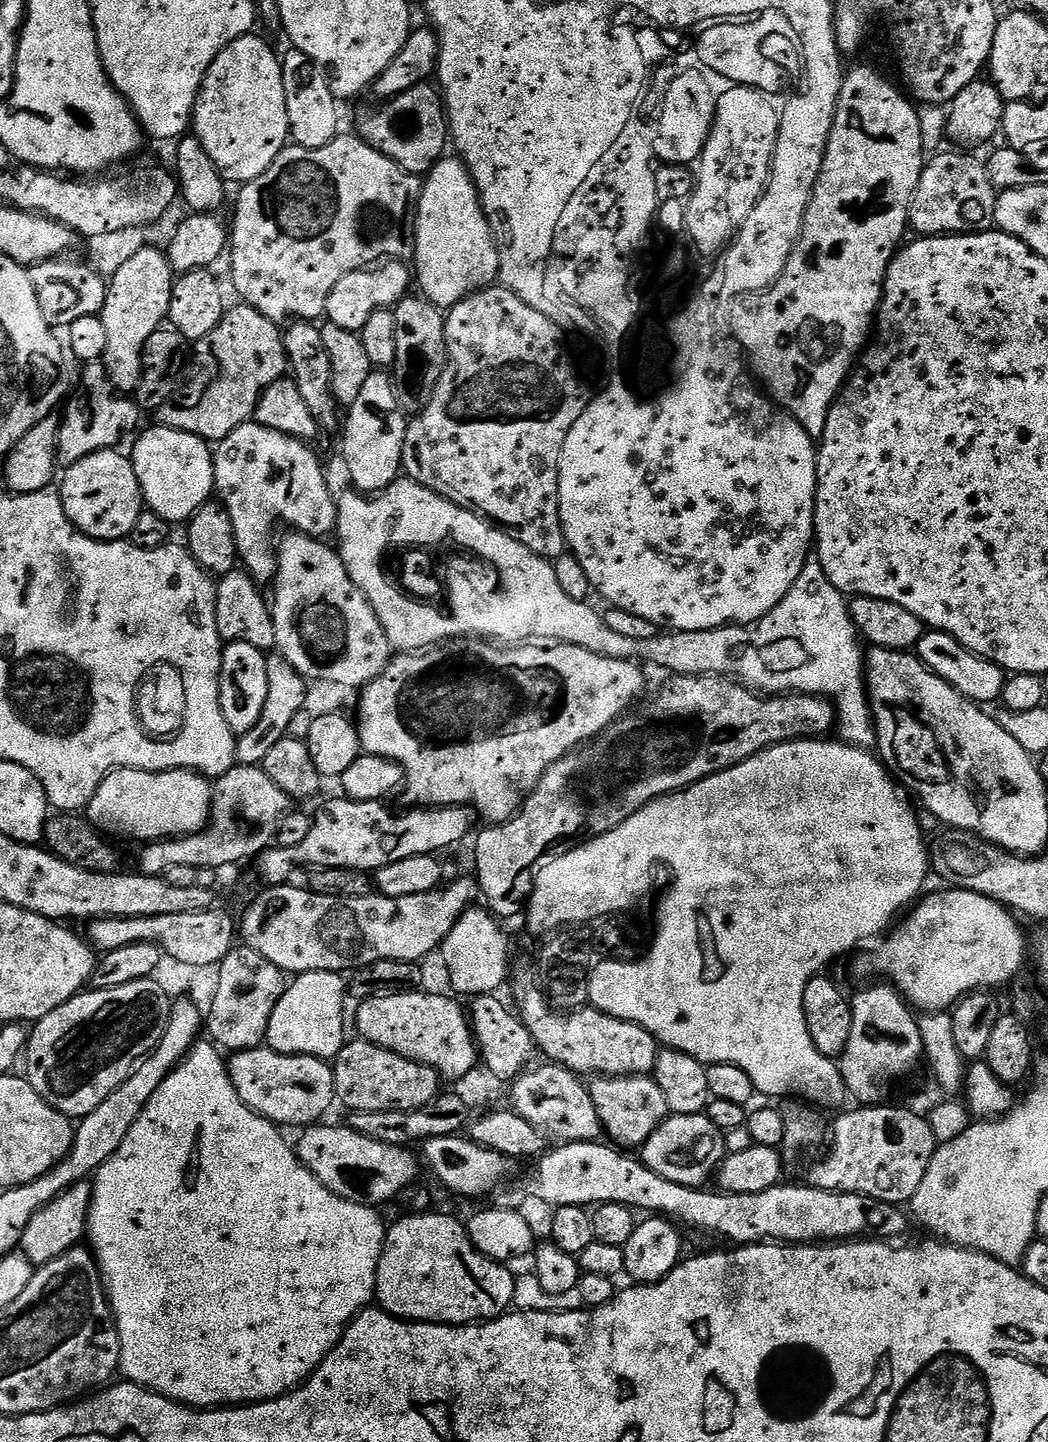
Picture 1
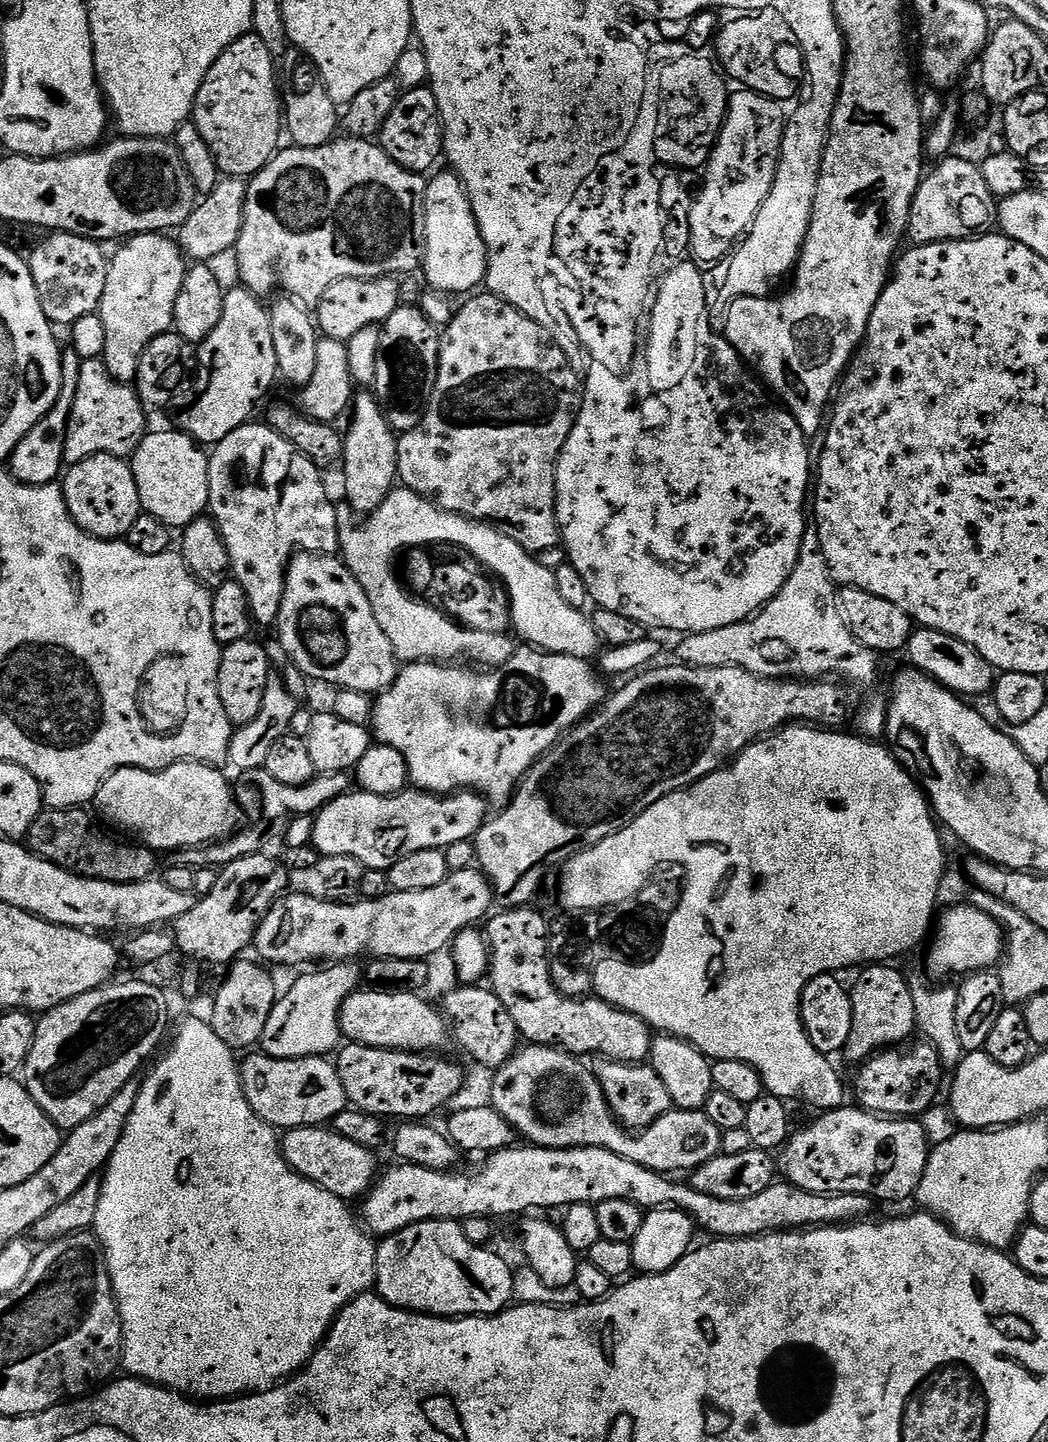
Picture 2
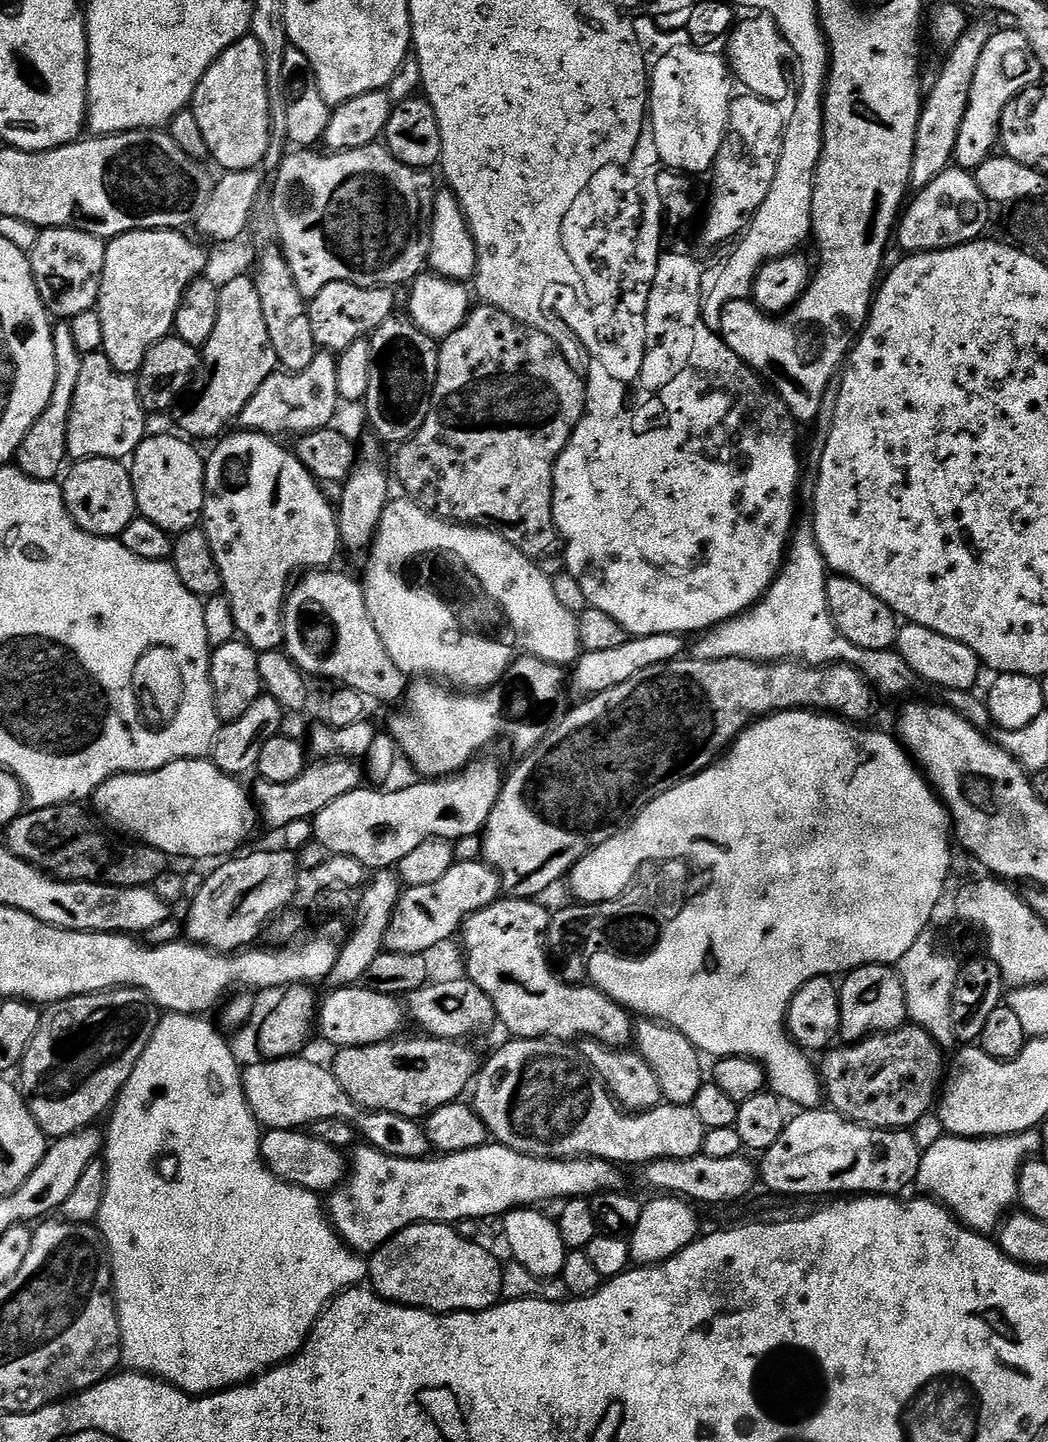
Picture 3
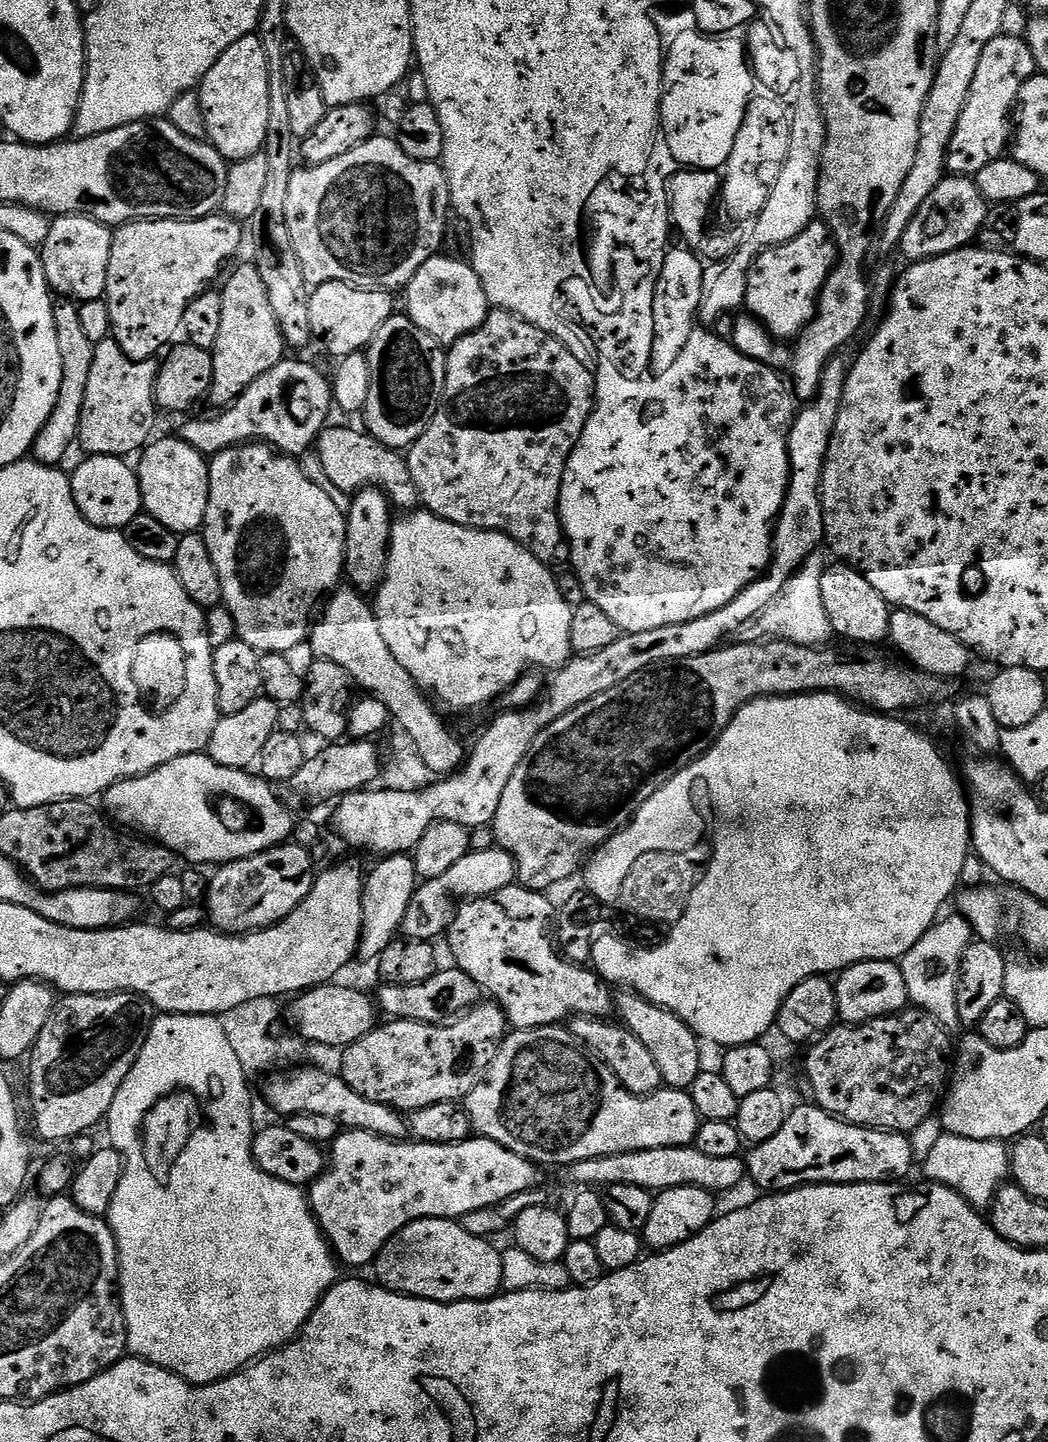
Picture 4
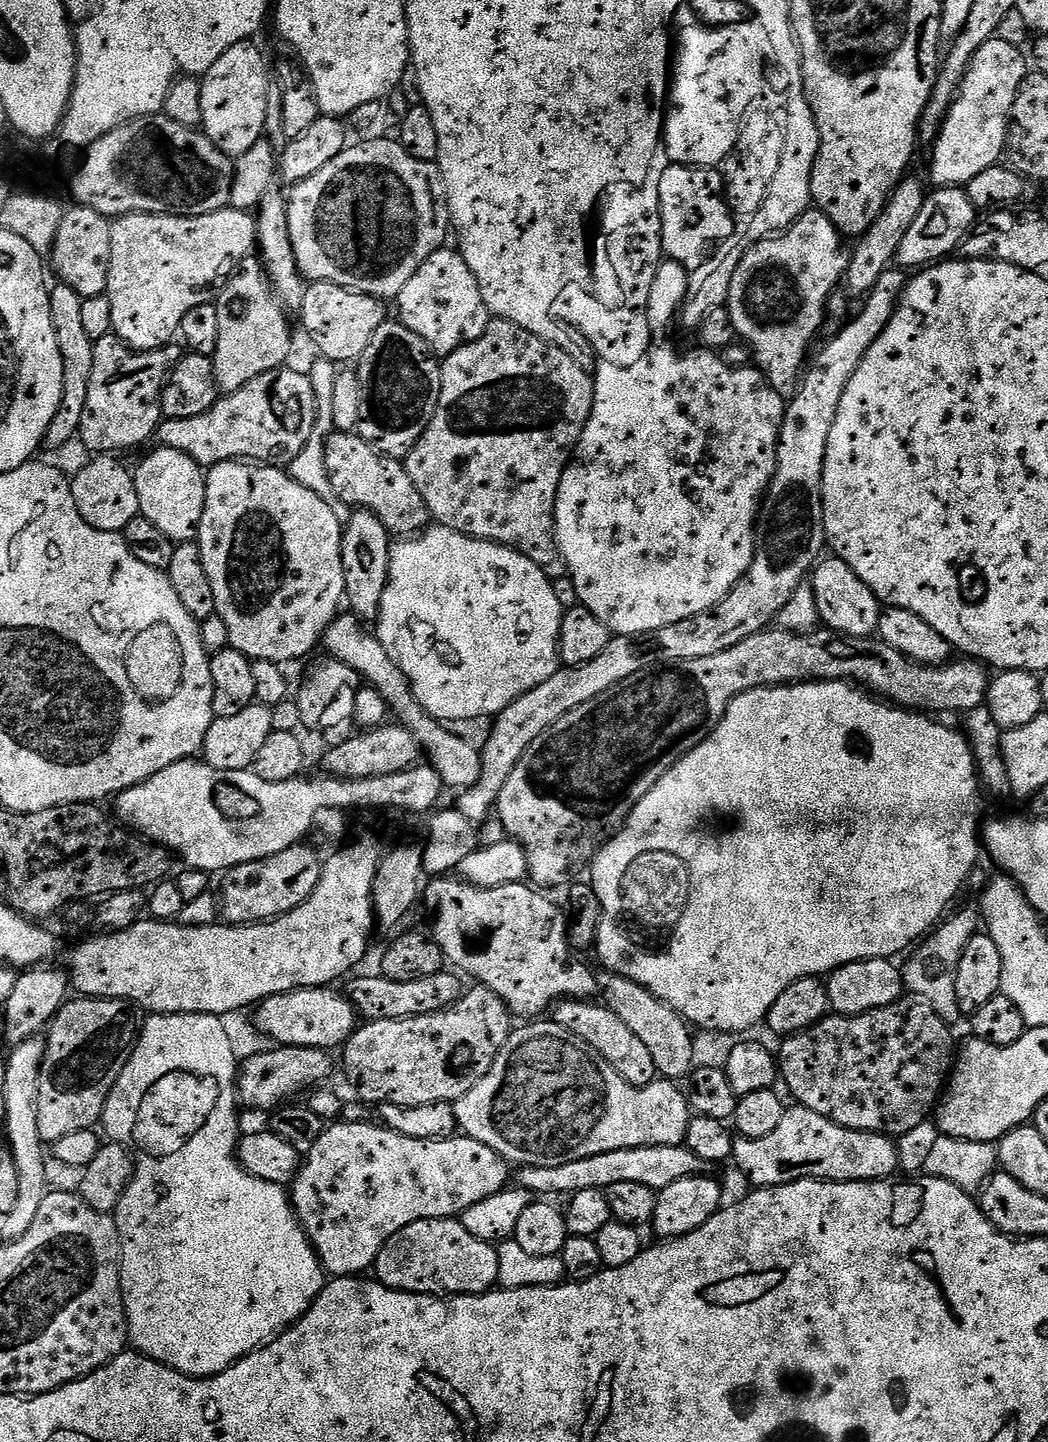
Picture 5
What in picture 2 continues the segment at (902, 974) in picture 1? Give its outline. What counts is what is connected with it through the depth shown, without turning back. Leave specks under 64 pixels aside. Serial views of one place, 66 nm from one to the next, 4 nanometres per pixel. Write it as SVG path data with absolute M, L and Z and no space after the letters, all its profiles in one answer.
M968 902L950 909L949 912L943 912L939 913L938 923L934 928L936 941L928 952L928 968L934 975L952 976L955 972L971 974L991 969L1001 963L1006 951L1006 932L999 920Z

